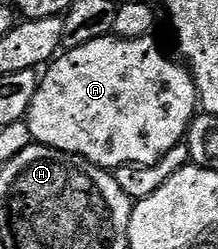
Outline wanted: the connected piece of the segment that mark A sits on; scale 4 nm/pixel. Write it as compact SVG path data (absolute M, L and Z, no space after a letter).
M112 34L56 55L46 65L39 89L33 94L33 102L25 117L32 141L80 156L90 164L108 170L126 164L152 164L169 154L173 146L184 143L191 122L197 115L199 92L195 89L195 79L190 71L178 59L170 60L154 38L150 34L124 40Z

